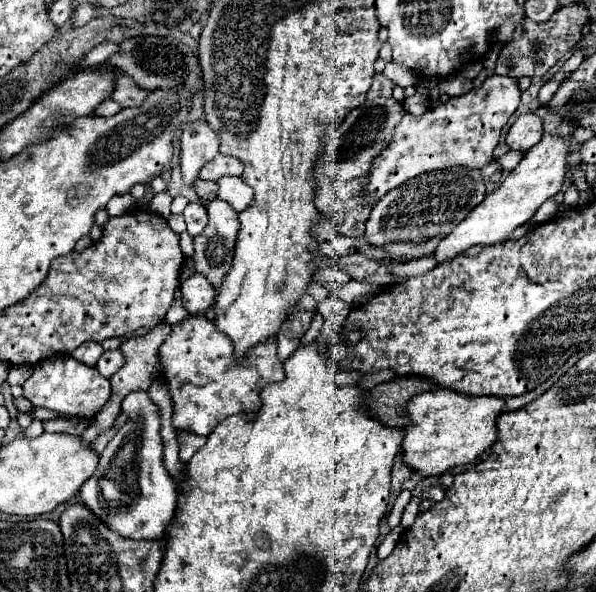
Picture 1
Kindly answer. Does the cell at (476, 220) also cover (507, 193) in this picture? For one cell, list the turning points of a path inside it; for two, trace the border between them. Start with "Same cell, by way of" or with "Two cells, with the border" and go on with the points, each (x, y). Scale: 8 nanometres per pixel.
Same cell, by way of (489, 205)

